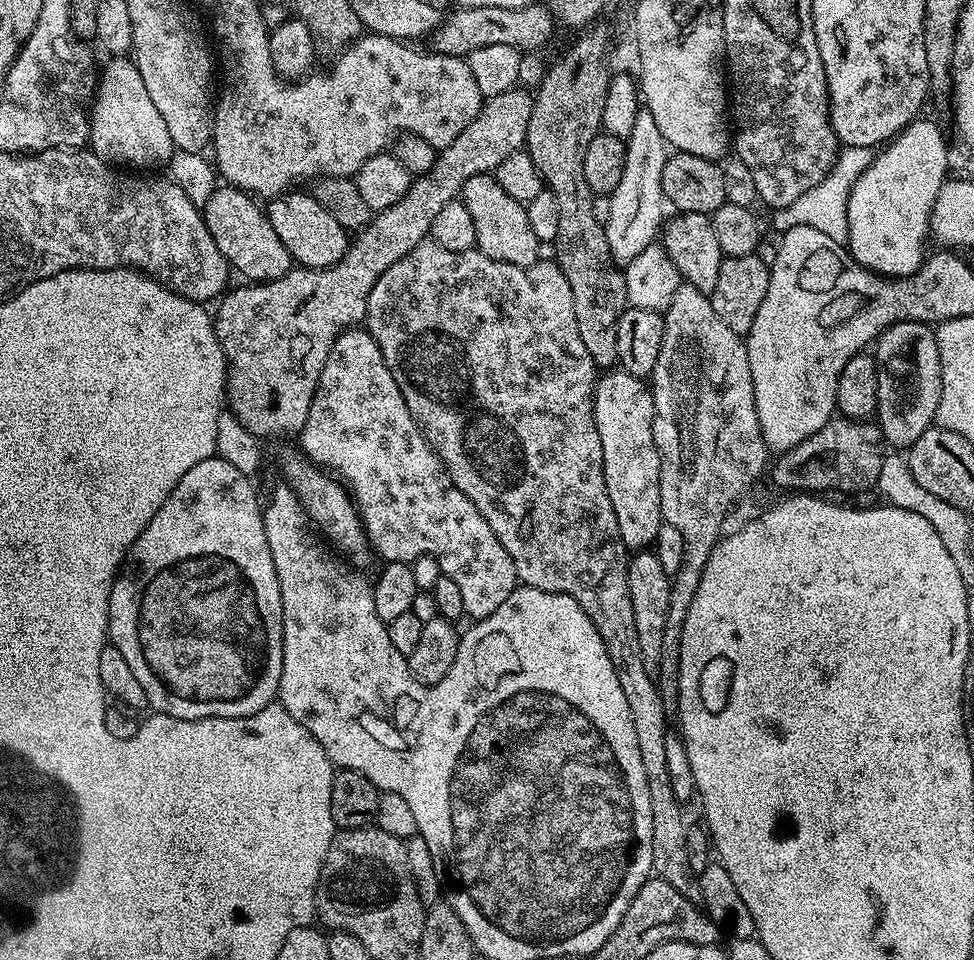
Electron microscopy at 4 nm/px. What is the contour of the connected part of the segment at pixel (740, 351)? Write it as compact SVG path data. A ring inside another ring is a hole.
M681 282L678 290L674 290L674 298L670 298L670 306L664 309L662 315L664 317L662 350L658 350L658 362L654 366L650 377L650 387L652 389L652 397L654 398L654 410L656 411L656 417L654 418L654 442L660 455L660 505L664 515L663 523L674 526L674 530L678 530L678 534L682 534L682 546L684 547L682 566L678 570L678 574L672 577L670 611L666 613L666 634L669 641L676 642L679 641L682 634L682 626L686 622L686 614L690 610L690 602L694 600L694 594L698 592L698 582L702 580L702 570L706 566L714 546L722 539L720 527L723 526L724 519L728 516L728 507L763 472L765 475L766 469L770 464L770 453L766 442L762 438L762 426L758 426L758 410L754 402L754 382L750 378L750 362L748 361L748 349L745 341L741 337L736 336L734 330L730 330L730 326L726 326L726 322L722 322L722 318L718 318L718 314L714 314L714 306L711 299L704 296L702 290L698 290L698 286L690 286L688 283Z

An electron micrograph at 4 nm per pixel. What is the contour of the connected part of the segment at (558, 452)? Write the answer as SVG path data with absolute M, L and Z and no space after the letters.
M429 238L423 244L414 246L410 254L402 254L382 278L374 282L374 290L370 290L368 299L368 315L366 331L378 342L378 350L382 350L382 358L394 374L394 382L398 382L398 390L402 390L402 398L416 420L424 437L438 442L446 452L436 452L450 474L454 486L474 502L476 509L486 518L490 530L502 542L506 554L514 562L516 579L525 588L537 588L554 594L566 594L586 610L590 622L602 634L602 642L606 642L606 654L610 654L610 662L614 662L614 670L618 674L618 683L622 686L622 694L626 694L626 702L630 706L630 714L634 718L634 734L638 738L638 754L642 754L642 767L646 770L646 782L650 786L650 834L652 845L652 872L674 887L680 894L685 894L694 901L699 901L701 888L699 875L690 870L690 850L688 849L689 821L684 821L681 801L677 800L670 786L670 769L666 766L666 738L670 735L668 728L668 712L664 709L664 700L656 689L657 681L646 674L646 666L642 662L642 649L638 646L638 630L634 630L634 606L630 606L630 586L628 585L629 549L624 547L618 534L618 518L614 518L614 506L610 506L610 494L606 494L606 478L602 462L602 442L598 438L598 430L592 413L592 398L596 390L598 369L596 363L586 354L586 346L578 335L578 318L574 318L574 294L570 294L570 282L566 282L566 274L562 274L559 264L551 259L541 258L536 263L523 268L510 266L510 262L498 262L479 250L459 252L444 249Z

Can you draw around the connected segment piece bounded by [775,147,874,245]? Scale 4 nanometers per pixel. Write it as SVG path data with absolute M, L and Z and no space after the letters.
M841 147L834 166L828 171L826 178L822 178L822 182L818 182L818 186L806 190L806 194L802 194L802 198L790 202L790 206L779 209L775 213L777 229L783 230L803 224L814 226L814 230L822 230L822 234L830 234L830 238L834 238L834 242L847 245L850 190L854 186L854 182L858 182L860 175L870 166L873 155L874 152L871 148Z

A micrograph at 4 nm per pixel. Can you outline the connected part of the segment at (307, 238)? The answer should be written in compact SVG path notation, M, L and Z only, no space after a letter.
M289 190L283 196L273 196L267 201L266 211L270 226L278 234L282 246L290 250L293 261L306 268L329 268L337 264L346 254L350 243L349 229L343 228L326 210L326 206L318 203L315 196L304 190Z

